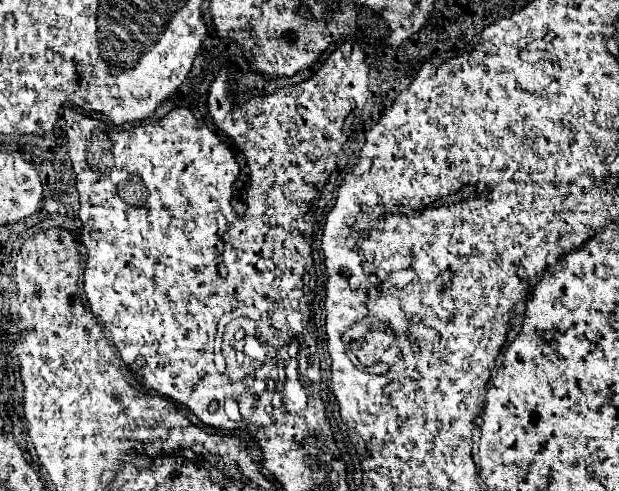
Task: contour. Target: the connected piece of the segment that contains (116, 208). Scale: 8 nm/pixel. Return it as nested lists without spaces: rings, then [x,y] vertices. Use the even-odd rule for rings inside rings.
[[[344,42],[344,44],[338,46],[336,52],[332,52],[332,56],[322,64],[322,68],[312,78],[308,78],[306,82],[296,84],[296,86],[288,86],[288,88],[280,88],[280,90],[276,90],[276,94],[268,94],[268,96],[254,96],[254,98],[252,96],[240,96],[238,104],[232,104],[228,100],[228,94],[232,92],[232,86],[230,86],[226,74],[228,74],[228,70],[222,68],[220,74],[218,74],[218,78],[214,80],[214,84],[212,84],[212,88],[208,92],[208,108],[210,108],[210,116],[212,116],[214,124],[222,132],[226,132],[238,144],[238,148],[246,154],[246,158],[248,158],[248,164],[250,164],[250,188],[248,188],[244,216],[237,216],[231,206],[232,184],[236,182],[238,172],[240,172],[238,164],[234,162],[234,154],[230,152],[230,148],[224,142],[220,142],[220,138],[208,126],[204,126],[202,122],[198,122],[194,118],[194,114],[192,114],[190,108],[174,108],[164,118],[142,122],[142,124],[132,128],[130,132],[128,130],[118,132],[116,126],[112,128],[110,120],[106,120],[104,116],[102,118],[84,116],[80,112],[74,112],[72,108],[64,110],[64,120],[66,120],[66,136],[68,136],[68,153],[70,160],[72,160],[72,168],[76,176],[78,176],[76,178],[76,188],[78,188],[78,194],[80,194],[82,244],[88,250],[88,260],[86,260],[86,270],[84,270],[84,292],[88,296],[92,314],[102,318],[102,322],[106,324],[106,328],[112,334],[112,340],[114,340],[116,348],[120,350],[120,356],[122,356],[124,364],[136,374],[136,378],[142,382],[142,386],[152,388],[152,390],[160,392],[162,396],[166,396],[166,398],[170,398],[170,400],[186,406],[194,416],[200,418],[202,424],[218,428],[218,430],[232,432],[232,430],[236,430],[236,424],[230,422],[228,416],[224,414],[224,400],[225,396],[228,395],[228,392],[226,392],[228,378],[226,378],[226,358],[222,354],[222,340],[224,340],[226,324],[232,318],[238,318],[238,316],[248,316],[250,320],[260,320],[262,312],[256,306],[252,306],[250,296],[256,290],[264,288],[264,286],[262,284],[254,284],[254,280],[250,280],[252,276],[248,276],[248,274],[268,256],[268,242],[278,234],[278,226],[282,226],[282,230],[288,230],[288,232],[296,234],[298,238],[304,238],[310,248],[322,248],[322,232],[324,232],[326,216],[328,216],[330,208],[336,204],[338,188],[340,188],[342,178],[344,178],[344,176],[340,176],[340,170],[338,170],[338,168],[344,168],[344,164],[340,160],[350,160],[350,152],[346,148],[348,146],[346,144],[346,134],[349,136],[352,132],[348,131],[354,131],[352,130],[353,127],[356,128],[358,124],[356,122],[360,121],[348,120],[348,116],[352,112],[356,114],[360,110],[360,108],[356,108],[356,104],[362,104],[362,98],[366,96],[364,92],[368,92],[368,66],[366,66],[366,56],[360,50],[360,46],[354,44],[354,42]],[[220,208],[222,208],[222,214],[226,219],[227,217],[236,217],[234,218],[234,222],[230,220],[228,230],[226,230],[228,236],[226,236],[226,246],[224,246],[224,252],[222,253],[223,260],[221,262],[222,266],[227,270],[225,278],[222,276],[222,270],[214,270],[214,260],[220,258],[220,256],[214,256],[214,254],[220,254],[218,248],[216,248],[216,242],[218,242],[216,212]]]

